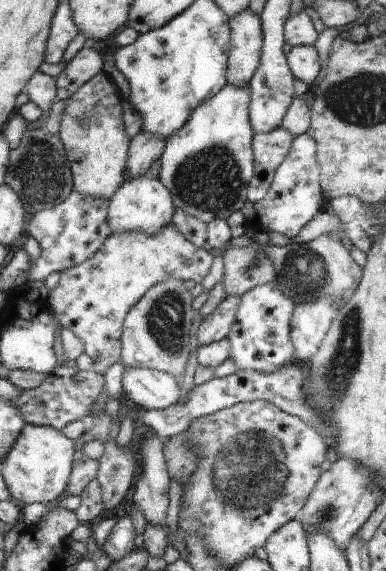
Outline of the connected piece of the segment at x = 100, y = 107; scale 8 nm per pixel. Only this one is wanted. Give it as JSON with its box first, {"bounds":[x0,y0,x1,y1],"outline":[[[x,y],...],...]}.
{"bounds":[59,71,133,200],"outline":[[[106,71],[99,72],[92,80],[89,80],[76,91],[76,94],[66,99],[64,118],[62,119],[59,132],[64,148],[70,161],[70,168],[73,170],[73,181],[75,190],[81,195],[93,196],[94,198],[104,197],[112,200],[116,191],[125,183],[124,168],[128,160],[128,150],[130,150],[133,139],[128,136],[126,126],[124,126],[124,109],[128,104],[127,100],[121,96],[118,87]]]}

